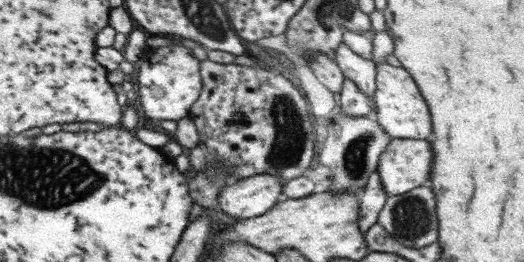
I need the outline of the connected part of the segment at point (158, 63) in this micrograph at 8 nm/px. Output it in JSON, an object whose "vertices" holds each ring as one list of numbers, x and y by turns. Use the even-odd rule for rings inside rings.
{"vertices":[[170,44,164,47,144,51,137,62,138,82,135,86,140,95,140,104,147,118,156,120,180,120,188,117,192,105,198,100,203,87,200,63,191,48,182,44]]}

